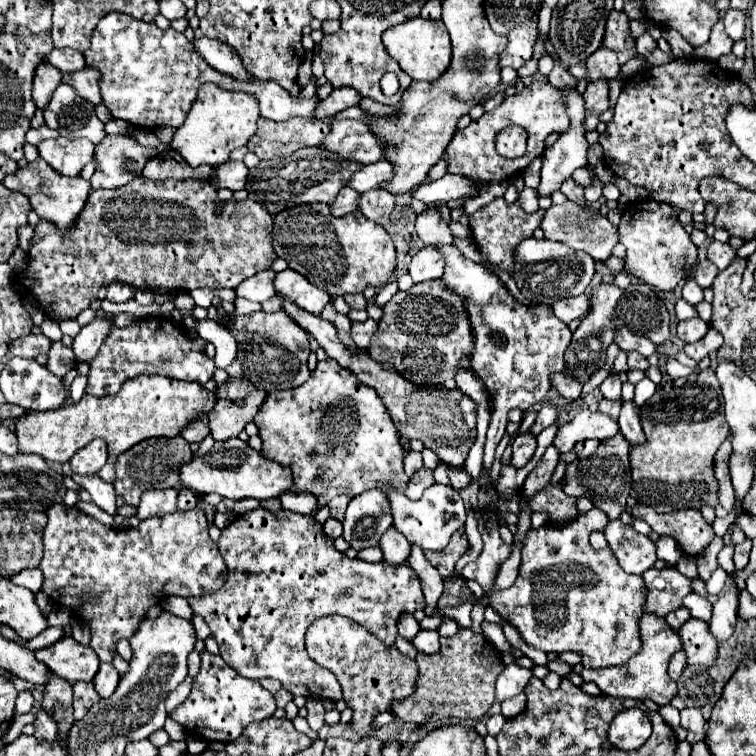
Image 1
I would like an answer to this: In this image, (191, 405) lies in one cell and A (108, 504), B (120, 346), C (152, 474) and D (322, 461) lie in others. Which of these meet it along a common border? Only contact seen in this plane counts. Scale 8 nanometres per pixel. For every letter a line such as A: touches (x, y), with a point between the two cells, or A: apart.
A: touches (104, 479)
B: touches (144, 373)
C: touches (146, 439)
D: apart

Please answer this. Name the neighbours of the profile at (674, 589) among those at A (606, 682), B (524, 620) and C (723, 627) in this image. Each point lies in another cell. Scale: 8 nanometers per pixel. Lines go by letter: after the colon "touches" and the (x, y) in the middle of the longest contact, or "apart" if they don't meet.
A: touches (655, 613)
B: touches (647, 592)
C: apart

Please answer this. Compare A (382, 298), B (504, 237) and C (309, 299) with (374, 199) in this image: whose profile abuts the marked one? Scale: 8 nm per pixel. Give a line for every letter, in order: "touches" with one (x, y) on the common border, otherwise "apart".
A: apart
B: apart
C: apart

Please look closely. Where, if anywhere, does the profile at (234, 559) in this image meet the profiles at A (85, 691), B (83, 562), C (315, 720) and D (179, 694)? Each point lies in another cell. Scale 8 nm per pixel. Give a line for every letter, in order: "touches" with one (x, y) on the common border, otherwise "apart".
A: apart
B: touches (225, 580)
C: touches (315, 697)
D: apart

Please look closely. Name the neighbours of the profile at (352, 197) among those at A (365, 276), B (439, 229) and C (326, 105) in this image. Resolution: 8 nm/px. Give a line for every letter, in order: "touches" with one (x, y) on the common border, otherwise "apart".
A: touches (340, 216)
B: apart
C: apart

